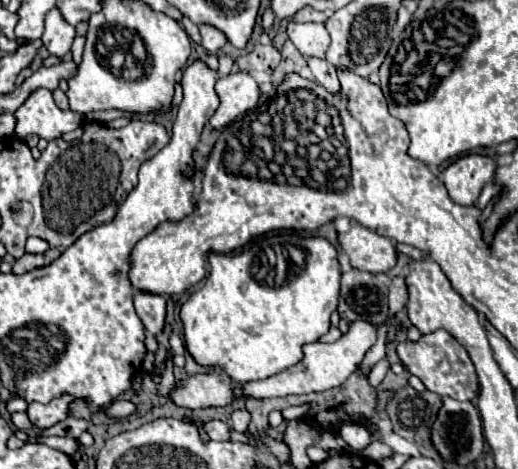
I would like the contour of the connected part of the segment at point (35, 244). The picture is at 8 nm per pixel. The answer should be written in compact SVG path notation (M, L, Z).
M30 237L25 246L27 253L43 254L49 249L49 244L38 237Z

